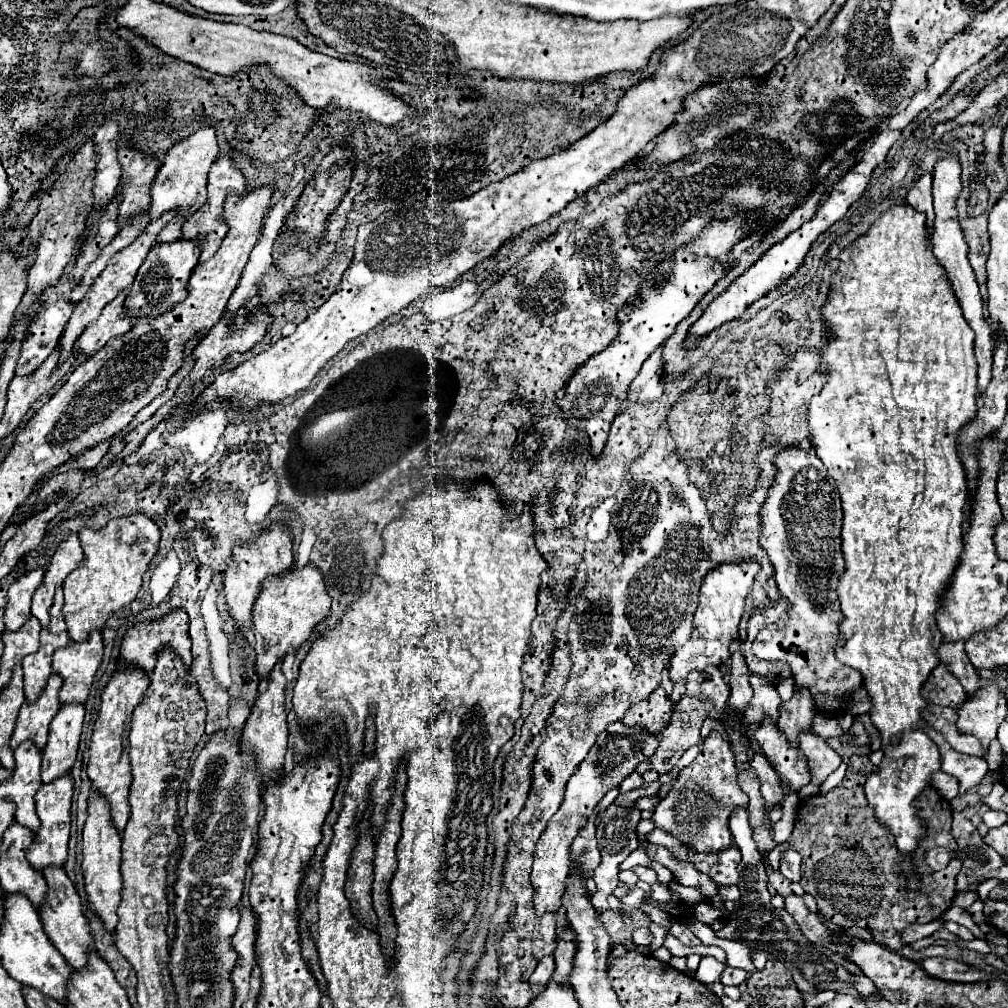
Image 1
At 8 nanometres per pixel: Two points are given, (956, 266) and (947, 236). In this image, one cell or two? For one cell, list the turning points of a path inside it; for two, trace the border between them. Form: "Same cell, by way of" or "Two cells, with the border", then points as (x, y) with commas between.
Same cell, by way of (950, 251)

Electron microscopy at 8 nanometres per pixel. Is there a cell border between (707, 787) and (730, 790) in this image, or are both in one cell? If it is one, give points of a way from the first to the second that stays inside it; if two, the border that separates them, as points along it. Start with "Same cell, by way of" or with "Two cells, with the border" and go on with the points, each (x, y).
Same cell, by way of (719, 787)

